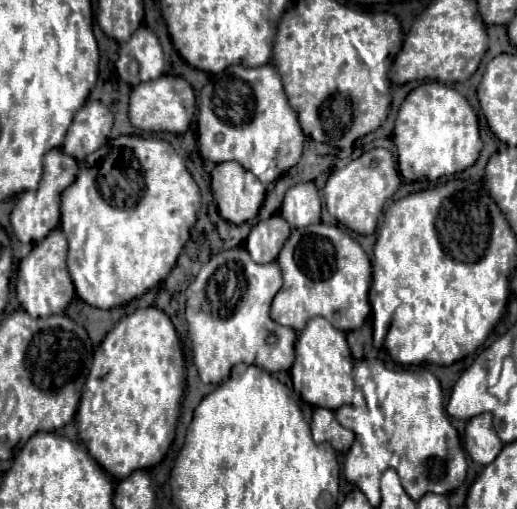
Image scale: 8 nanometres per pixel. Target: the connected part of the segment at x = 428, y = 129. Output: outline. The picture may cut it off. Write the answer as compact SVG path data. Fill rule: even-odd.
M424 82L406 96L396 118L394 144L398 148L400 174L406 180L452 176L470 168L482 150L478 118L472 106L454 88L438 82Z

